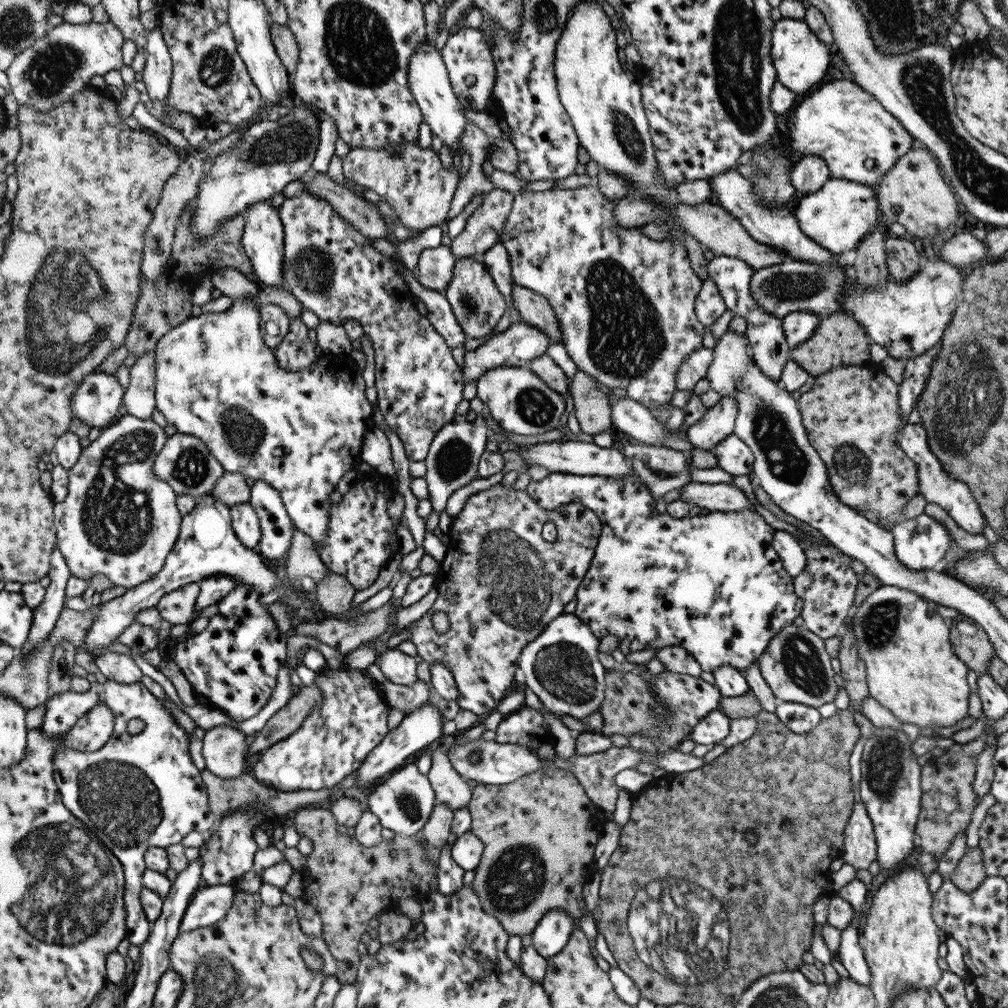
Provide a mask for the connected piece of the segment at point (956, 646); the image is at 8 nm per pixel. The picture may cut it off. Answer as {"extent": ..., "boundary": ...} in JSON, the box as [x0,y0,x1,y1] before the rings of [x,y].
{"extent":[948,613,995,675],"boundary":[[[962,613],[954,619],[948,619],[948,622],[950,642],[958,658],[978,675],[988,672],[995,650],[984,629]]]}

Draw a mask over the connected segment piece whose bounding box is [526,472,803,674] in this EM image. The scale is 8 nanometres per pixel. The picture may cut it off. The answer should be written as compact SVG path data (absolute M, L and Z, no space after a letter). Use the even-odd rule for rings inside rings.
M548 472L542 480L538 482L532 481L527 486L526 491L530 494L530 498L544 510L554 510L554 508L560 508L563 505L580 503L594 511L594 514L599 518L601 536L599 537L590 569L585 574L578 588L575 597L577 606L573 613L592 630L596 638L616 636L618 638L618 650L622 650L624 655L640 652L640 650L652 650L652 648L661 649L666 646L682 646L682 648L686 648L690 652L689 654L698 662L703 672L714 673L717 669L726 666L745 674L755 663L760 661L766 646L768 646L768 642L770 642L770 638L773 638L774 634L778 634L782 628L793 624L794 620L801 615L803 601L795 594L793 577L786 572L778 552L773 548L775 530L757 512L752 512L752 510L742 510L742 512L714 511L703 512L692 517L674 518L670 513L665 511L660 513L657 510L654 496L648 490L647 484L644 484L636 474L606 477Z

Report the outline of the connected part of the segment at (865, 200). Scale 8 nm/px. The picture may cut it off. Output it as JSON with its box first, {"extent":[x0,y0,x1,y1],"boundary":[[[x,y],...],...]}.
{"extent":[792,177,884,254],"boundary":[[[833,177],[817,192],[799,196],[792,209],[800,230],[810,240],[836,254],[852,254],[870,229],[884,223],[874,186]]]}

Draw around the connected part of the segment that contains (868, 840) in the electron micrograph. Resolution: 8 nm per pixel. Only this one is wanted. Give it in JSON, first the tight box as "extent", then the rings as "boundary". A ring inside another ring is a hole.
{"extent":[841,802,877,870],"boundary":[[[854,802],[852,814],[845,826],[844,852],[841,856],[845,863],[856,870],[866,870],[877,857],[877,844],[874,828],[866,807]]]}

